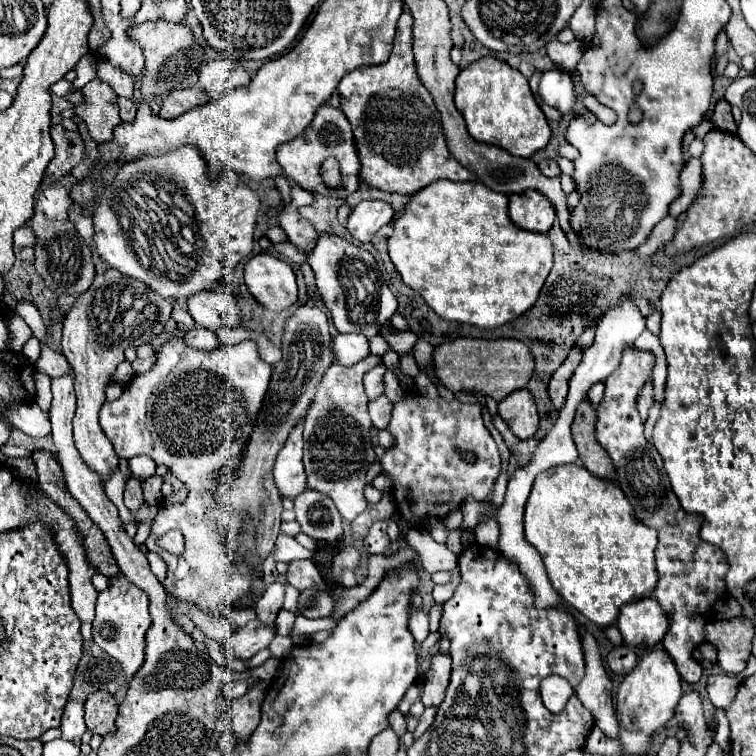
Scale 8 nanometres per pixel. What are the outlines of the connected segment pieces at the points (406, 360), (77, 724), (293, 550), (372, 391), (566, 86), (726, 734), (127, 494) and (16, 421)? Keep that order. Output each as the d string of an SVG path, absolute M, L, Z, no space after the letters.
M400 355L400 371L408 377L414 377L418 373L418 365L412 355Z
M68 701L66 703L60 729L62 729L62 739L72 741L72 743L80 741L80 737L86 731L86 725L84 725L84 705L82 703L76 703L76 701Z
M280 535L276 541L276 551L274 551L276 561L294 561L294 559L312 559L312 553L304 549L302 545L296 543L296 539L290 539L286 535Z
M378 365L378 367L372 367L366 375L364 375L364 389L366 389L366 395L370 399L376 399L378 395L384 393L384 383L382 383L382 377L384 377L384 371L386 367L384 365Z
M564 69L544 71L538 93L546 105L558 109L562 115L574 113L576 93L574 93L572 75L568 71L564 71Z
M716 709L716 721L718 721L718 729L714 733L714 743L718 743L726 753L730 752L730 726L728 719L722 717L724 709Z
M130 479L126 483L126 489L124 489L124 505L130 509L130 511L136 511L140 505L144 503L144 497L142 497L142 487L136 479Z
M20 403L6 413L8 421L30 437L46 437L50 433L48 415L36 403Z

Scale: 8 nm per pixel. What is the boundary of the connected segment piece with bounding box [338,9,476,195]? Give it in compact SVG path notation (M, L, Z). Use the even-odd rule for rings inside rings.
M406 9L398 21L398 31L394 39L392 55L386 63L380 65L368 65L350 71L342 77L338 85L338 93L342 97L342 111L348 115L348 121L352 123L358 157L360 157L360 181L368 187L376 187L384 193L398 193L398 195L414 195L416 191L424 189L426 185L438 181L438 179L450 179L450 181L474 181L476 175L468 169L464 169L448 151L440 111L434 105L432 95L422 85L418 73L416 73L416 61L412 53L412 15Z

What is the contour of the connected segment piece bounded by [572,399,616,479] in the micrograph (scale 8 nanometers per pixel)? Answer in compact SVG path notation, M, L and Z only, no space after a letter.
M588 399L580 401L572 423L572 437L578 447L580 461L596 477L616 479L616 469L612 465L612 459L596 441L594 425L596 425L596 407Z

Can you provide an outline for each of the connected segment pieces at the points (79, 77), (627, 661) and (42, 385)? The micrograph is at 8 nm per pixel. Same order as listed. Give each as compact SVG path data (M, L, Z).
M86 53L78 65L76 65L76 79L72 81L74 89L82 89L88 81L92 81L96 77L96 57L92 53Z
M620 645L620 647L614 647L608 657L606 657L606 663L610 667L610 671L614 675L628 675L632 671L632 667L638 663L638 657L634 651L630 651L628 647Z
M36 371L36 403L42 405L42 409L48 409L52 401L52 393L50 393L50 377Z

